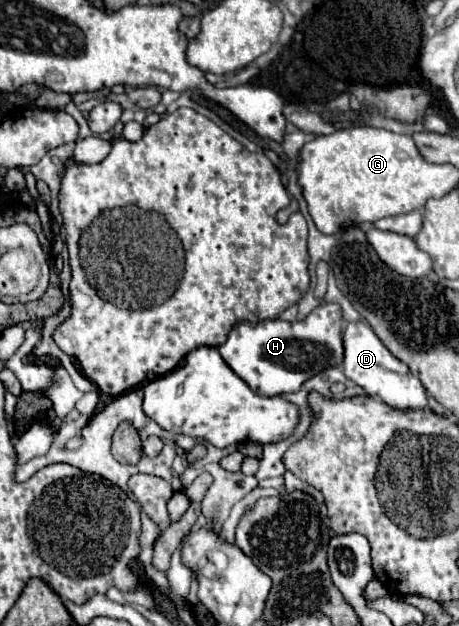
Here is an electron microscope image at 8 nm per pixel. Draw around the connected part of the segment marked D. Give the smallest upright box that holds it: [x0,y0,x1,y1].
[343,321,429,411]

